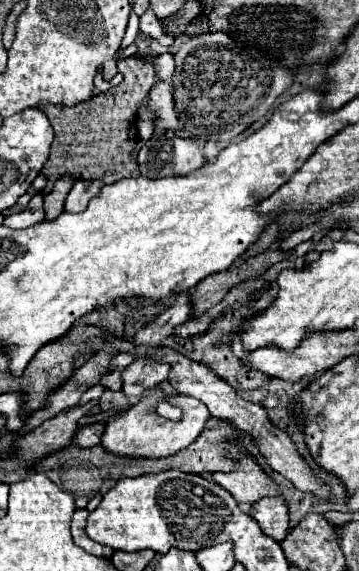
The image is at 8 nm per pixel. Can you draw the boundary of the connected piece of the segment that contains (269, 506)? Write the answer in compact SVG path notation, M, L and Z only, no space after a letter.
M264 497L260 501L256 501L253 509L248 513L254 517L262 531L270 537L274 537L276 541L282 541L286 537L286 529L288 529L288 505L284 501L284 497Z

